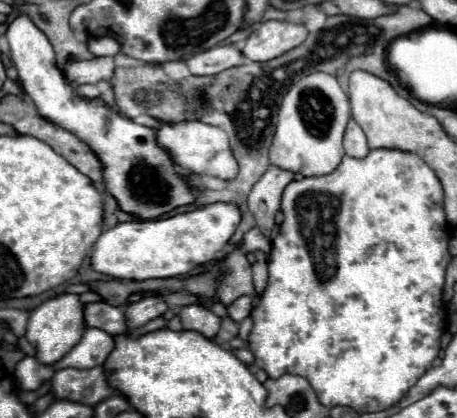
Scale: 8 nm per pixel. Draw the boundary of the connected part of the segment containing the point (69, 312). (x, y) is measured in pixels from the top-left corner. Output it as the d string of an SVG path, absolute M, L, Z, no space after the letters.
M62 293L56 297L46 299L42 305L38 305L28 319L28 331L26 331L26 339L36 347L36 359L40 363L52 365L58 359L62 359L80 339L82 333L86 329L86 321L84 321L84 303L80 301L78 295L74 293Z

